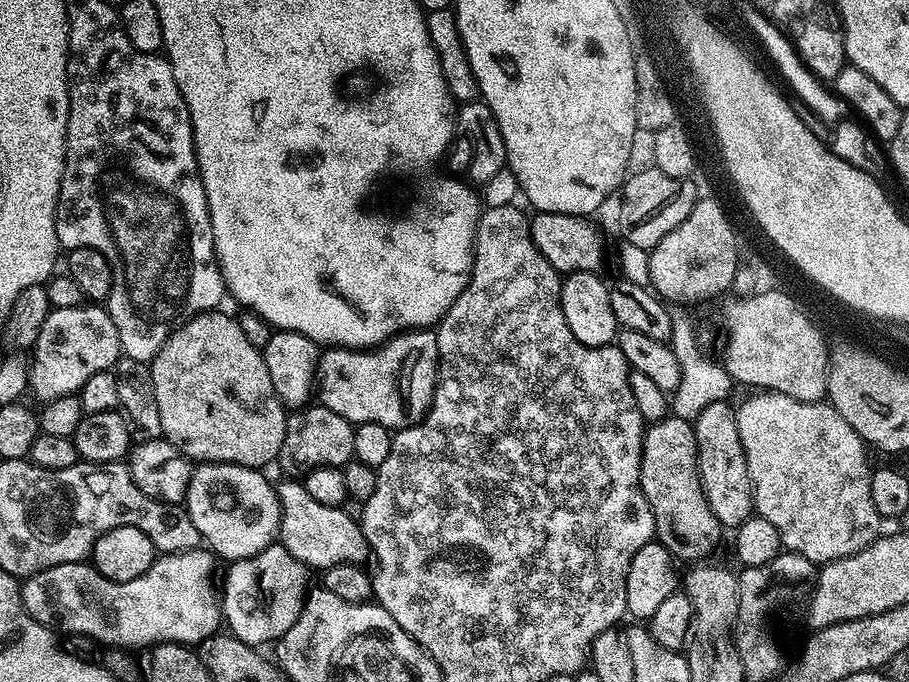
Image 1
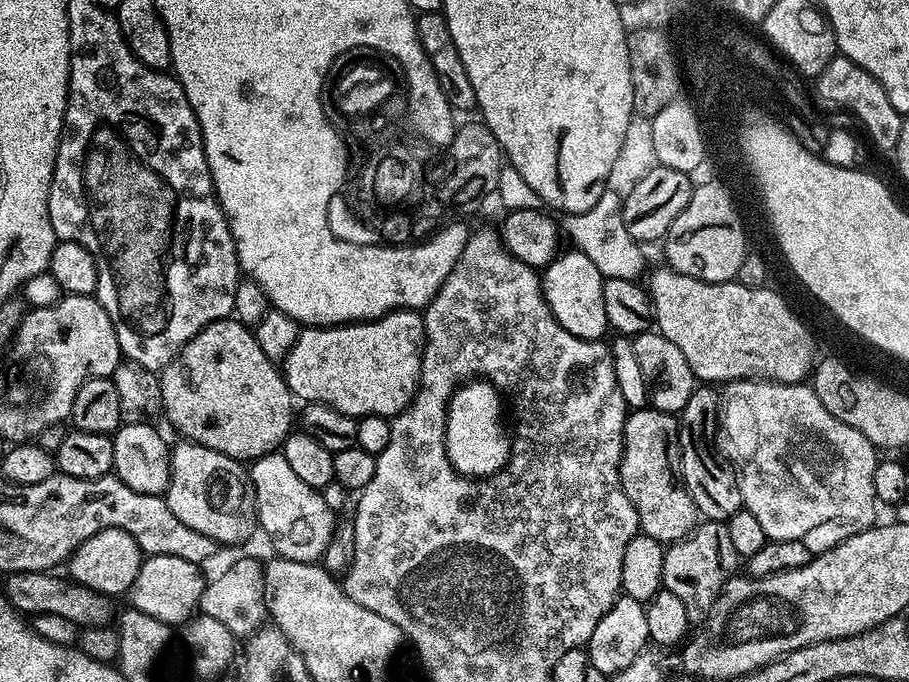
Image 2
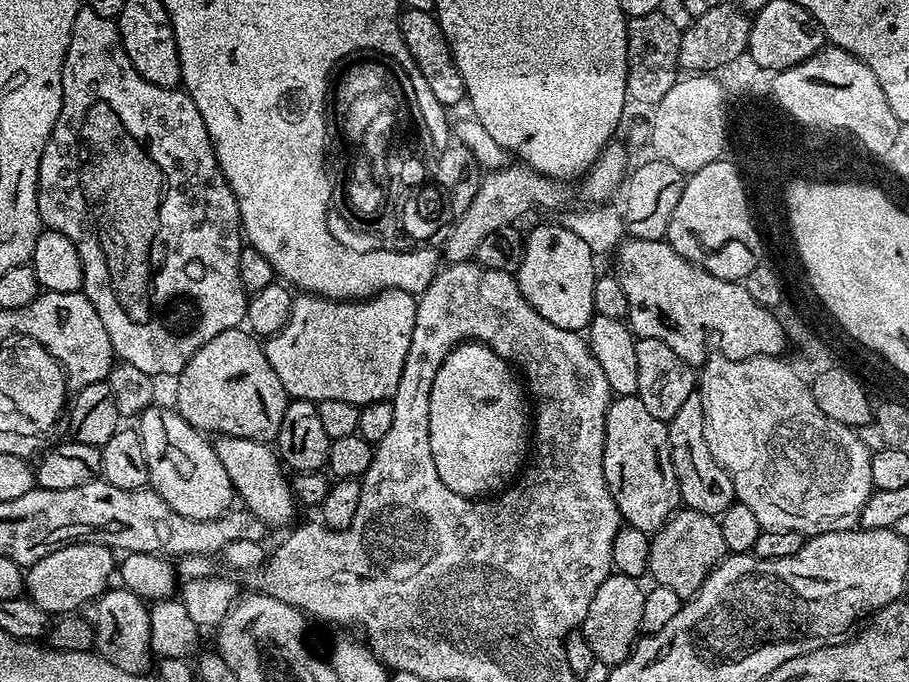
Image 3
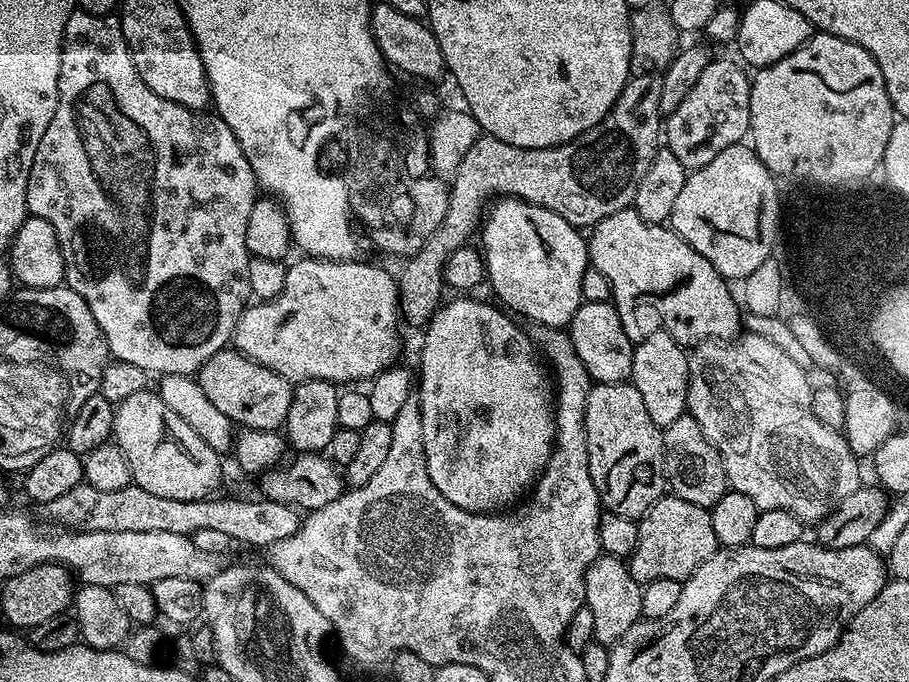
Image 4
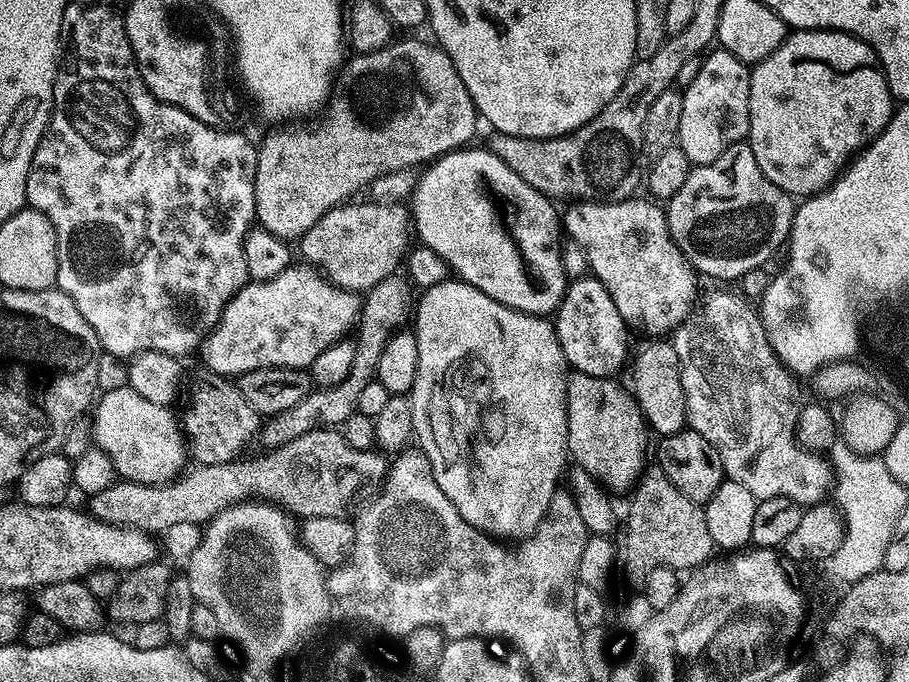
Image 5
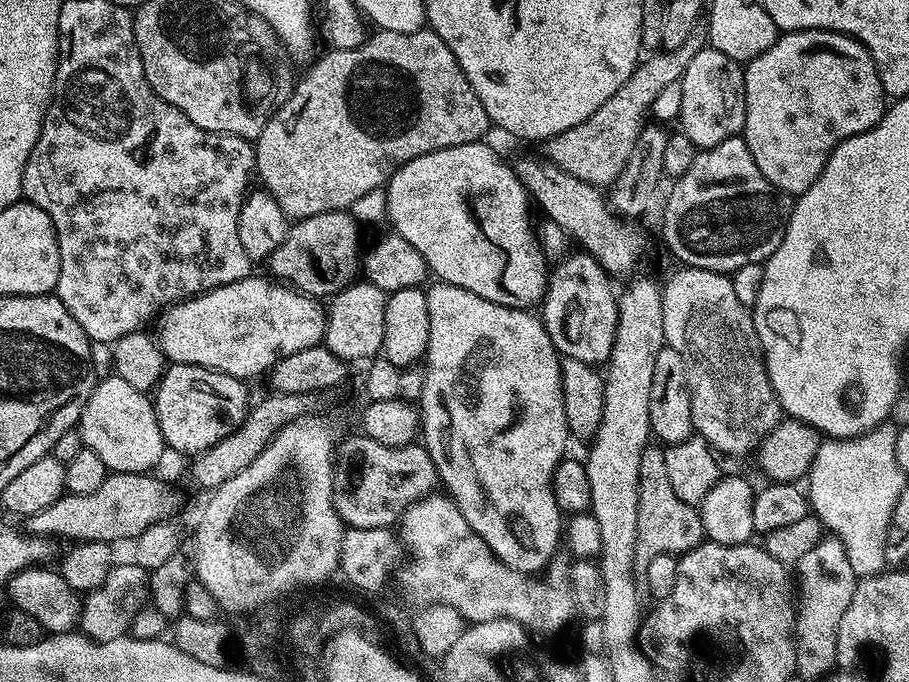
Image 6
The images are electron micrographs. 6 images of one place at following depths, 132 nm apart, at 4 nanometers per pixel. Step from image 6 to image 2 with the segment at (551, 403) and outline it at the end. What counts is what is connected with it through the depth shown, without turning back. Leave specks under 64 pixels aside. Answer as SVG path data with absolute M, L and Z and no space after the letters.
M487 381L461 383L452 393L446 422L446 450L450 462L463 476L489 476L504 467L508 461L510 436L509 433L504 433L504 424L500 421L500 404L502 408L500 393Z

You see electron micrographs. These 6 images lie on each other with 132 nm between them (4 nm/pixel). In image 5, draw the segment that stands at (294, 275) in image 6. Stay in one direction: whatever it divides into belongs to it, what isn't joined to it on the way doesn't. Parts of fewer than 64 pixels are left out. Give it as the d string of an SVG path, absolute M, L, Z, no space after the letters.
M371 198L365 199L365 204L356 204L357 202L345 202L338 208L332 208L306 234L300 237L298 247L305 261L315 268L319 268L332 283L339 285L340 288L347 289L348 292L363 294L368 292L382 278L397 275L396 268L405 263L406 257L410 251L408 239L413 239L414 228L410 223L410 212L403 203L395 202L380 204L377 200Z

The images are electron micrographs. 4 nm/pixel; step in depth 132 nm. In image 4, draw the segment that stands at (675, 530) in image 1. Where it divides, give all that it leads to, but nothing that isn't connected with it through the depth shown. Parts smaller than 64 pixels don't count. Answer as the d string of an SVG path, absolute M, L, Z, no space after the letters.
M631 382L593 383L586 398L584 425L590 478L594 478L601 505L607 511L622 514L622 518L639 521L666 492L664 434L654 418L646 414L642 394Z

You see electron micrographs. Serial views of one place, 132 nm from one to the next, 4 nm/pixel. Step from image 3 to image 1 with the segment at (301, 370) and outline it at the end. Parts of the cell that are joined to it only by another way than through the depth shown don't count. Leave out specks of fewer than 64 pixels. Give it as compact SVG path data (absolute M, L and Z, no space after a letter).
M409 330L371 350L329 347L318 365L318 400L352 425L374 422L390 430L423 420L432 404L440 355L432 330Z

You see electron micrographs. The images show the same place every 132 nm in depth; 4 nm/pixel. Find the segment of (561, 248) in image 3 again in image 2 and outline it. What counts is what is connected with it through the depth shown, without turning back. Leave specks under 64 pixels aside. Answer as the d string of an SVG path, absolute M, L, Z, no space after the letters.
M575 250L561 251L542 272L544 297L554 318L558 318L558 322L566 330L570 330L570 334L583 340L603 341L604 332L609 331L606 302L602 298L604 282L604 275L600 273L598 266L594 266L594 262L586 258L586 254Z

